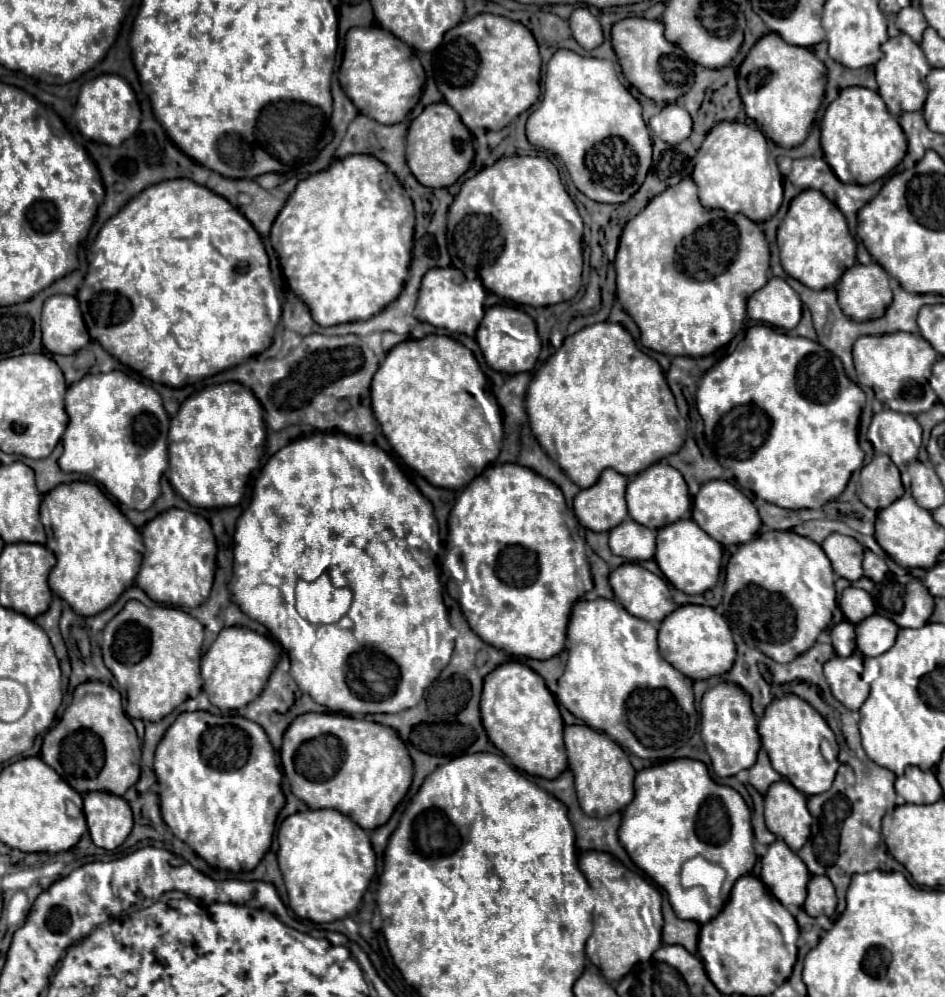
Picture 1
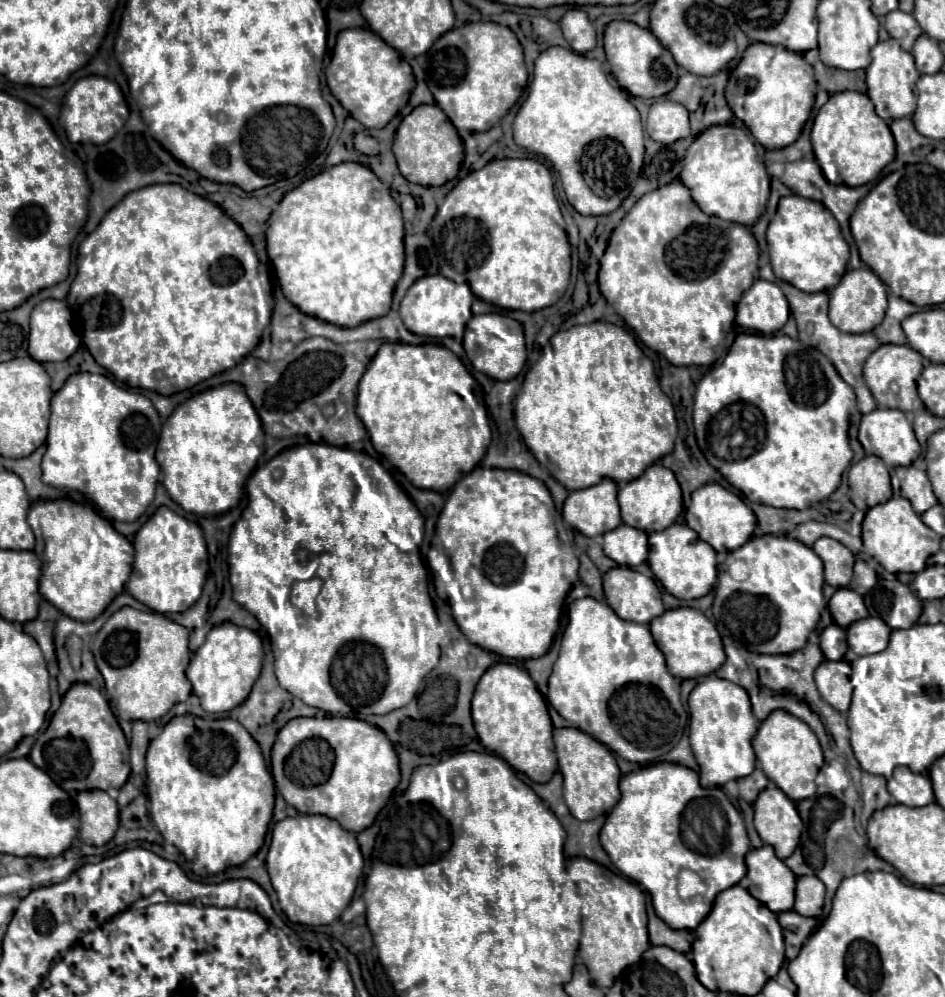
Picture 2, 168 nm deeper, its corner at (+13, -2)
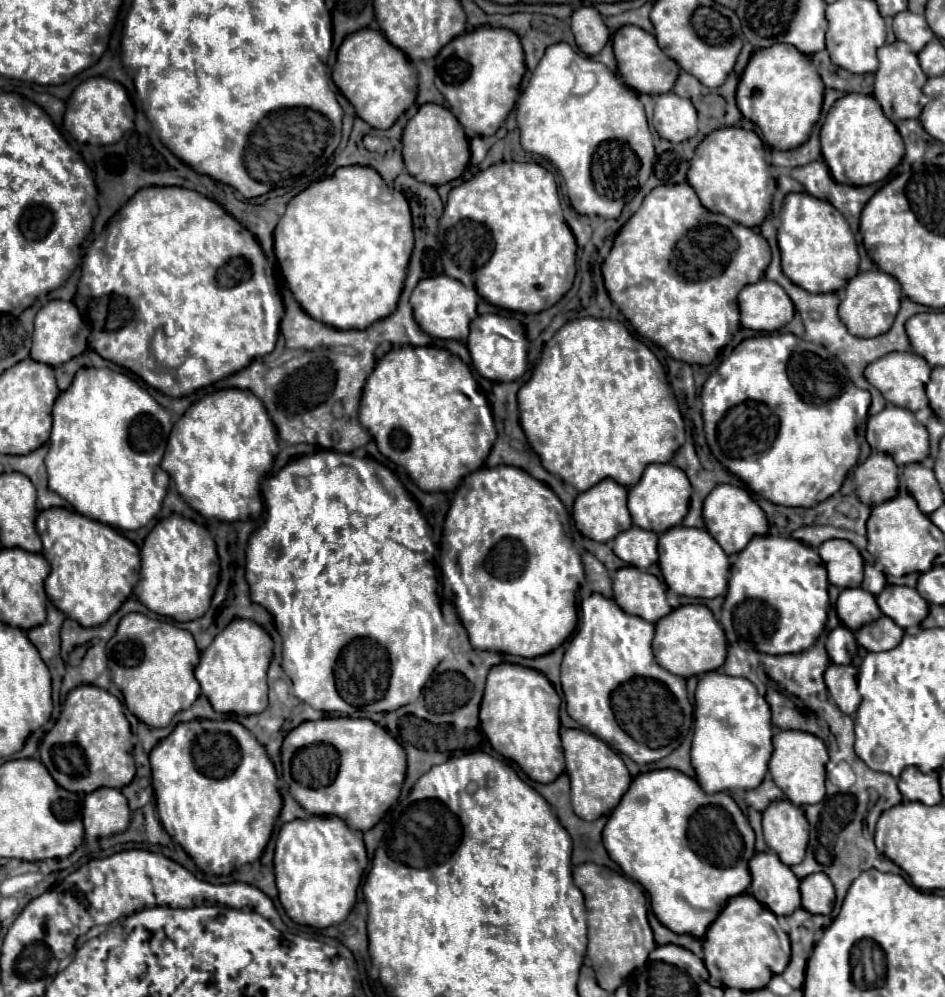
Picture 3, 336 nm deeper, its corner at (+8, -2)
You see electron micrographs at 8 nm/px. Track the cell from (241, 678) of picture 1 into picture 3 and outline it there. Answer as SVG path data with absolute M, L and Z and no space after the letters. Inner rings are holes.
M233 620L221 630L207 650L201 652L201 662L195 668L195 678L201 684L201 694L209 698L215 712L223 714L259 714L267 708L267 668L273 656L271 636L253 620Z

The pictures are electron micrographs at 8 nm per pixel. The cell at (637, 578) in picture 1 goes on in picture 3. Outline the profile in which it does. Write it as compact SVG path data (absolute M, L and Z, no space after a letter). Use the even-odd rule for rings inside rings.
M625 566L613 576L613 598L631 616L657 622L671 612L663 584L647 572L639 572L635 566Z

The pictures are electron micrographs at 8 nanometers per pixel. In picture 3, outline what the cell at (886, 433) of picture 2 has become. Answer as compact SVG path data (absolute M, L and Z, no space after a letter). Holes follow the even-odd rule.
M885 406L877 416L869 416L867 442L875 452L893 456L897 466L921 462L929 456L929 434L925 430L925 426L921 422L917 422L913 412L899 408L899 406Z

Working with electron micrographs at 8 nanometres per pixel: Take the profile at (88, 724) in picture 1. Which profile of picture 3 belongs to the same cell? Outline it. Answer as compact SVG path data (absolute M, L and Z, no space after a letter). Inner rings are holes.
M83 684L69 692L57 724L39 746L39 754L49 774L69 792L93 792L103 786L119 790L135 776L131 739L121 702L103 688Z

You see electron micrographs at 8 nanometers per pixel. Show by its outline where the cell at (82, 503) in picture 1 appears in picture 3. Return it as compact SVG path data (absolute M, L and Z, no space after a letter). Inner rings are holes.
M47 508L37 516L43 556L51 566L45 580L49 600L81 626L99 626L131 596L139 580L139 548L117 530L67 508Z

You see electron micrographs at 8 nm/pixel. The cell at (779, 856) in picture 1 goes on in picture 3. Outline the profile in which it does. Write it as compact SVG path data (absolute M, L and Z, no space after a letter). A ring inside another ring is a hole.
M773 850L757 852L749 860L749 870L753 876L751 894L775 916L793 914L801 906L799 878L789 866L781 864Z

